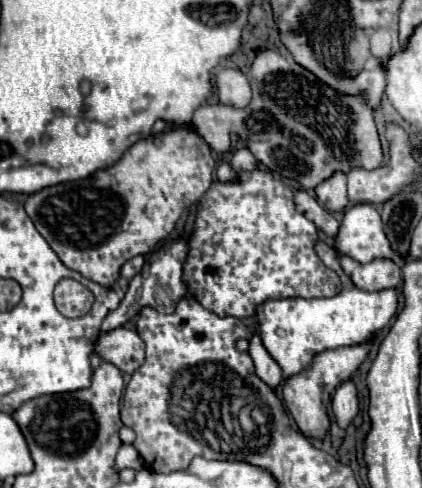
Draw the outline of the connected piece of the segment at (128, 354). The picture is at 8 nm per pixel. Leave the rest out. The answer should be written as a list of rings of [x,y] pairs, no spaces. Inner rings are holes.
[[[114,329],[112,333],[100,335],[96,343],[96,353],[114,363],[122,373],[134,373],[144,363],[144,341],[136,331],[130,329]]]

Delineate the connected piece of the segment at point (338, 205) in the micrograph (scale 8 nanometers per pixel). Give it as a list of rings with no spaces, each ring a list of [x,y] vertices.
[[[336,173],[336,177],[330,177],[328,181],[322,181],[316,187],[316,199],[328,211],[344,211],[344,207],[348,205],[346,175],[344,173]]]

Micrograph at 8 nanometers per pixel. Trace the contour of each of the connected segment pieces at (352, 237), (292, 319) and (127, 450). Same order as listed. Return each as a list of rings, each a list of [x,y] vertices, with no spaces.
[[[360,203],[346,211],[336,235],[336,247],[340,253],[350,255],[360,263],[386,257],[402,267],[406,261],[398,251],[392,249],[384,235],[380,213],[370,203]]]
[[[316,241],[314,249],[324,261],[324,265],[336,271],[342,281],[342,291],[330,299],[268,299],[256,309],[260,339],[272,359],[282,367],[284,379],[310,369],[314,355],[322,351],[356,345],[376,335],[390,323],[400,305],[400,293],[396,289],[382,289],[370,293],[352,285],[352,279],[342,271],[336,253],[328,243]]]
[[[122,445],[118,455],[116,455],[116,469],[124,469],[124,467],[132,467],[136,471],[140,471],[144,467],[140,453],[132,447],[132,445]]]

